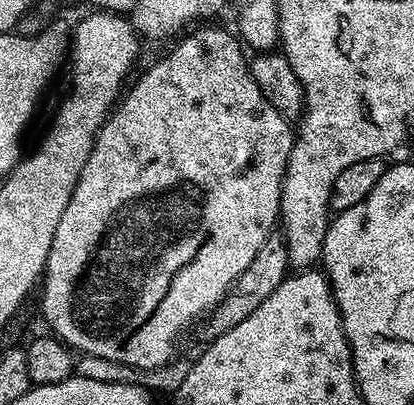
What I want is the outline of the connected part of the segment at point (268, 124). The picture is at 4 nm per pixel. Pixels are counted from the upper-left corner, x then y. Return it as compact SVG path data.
M207 26L188 31L175 42L180 44L172 43L172 48L135 85L132 83L126 89L107 123L99 129L89 162L85 162L85 170L81 170L73 198L69 198L69 206L65 206L65 214L61 214L57 234L53 234L53 246L49 250L45 275L41 280L43 320L51 327L48 329L76 353L84 352L87 356L108 360L111 364L124 364L127 368L158 370L164 364L171 363L177 356L175 343L179 335L194 320L202 321L212 308L227 297L235 279L245 274L249 262L257 258L257 250L261 250L261 246L265 246L267 239L276 231L283 175L295 145L296 133L288 120L267 101L265 94L261 94L257 82L251 77L248 57L243 57L245 48L238 35L223 28L203 27Z

